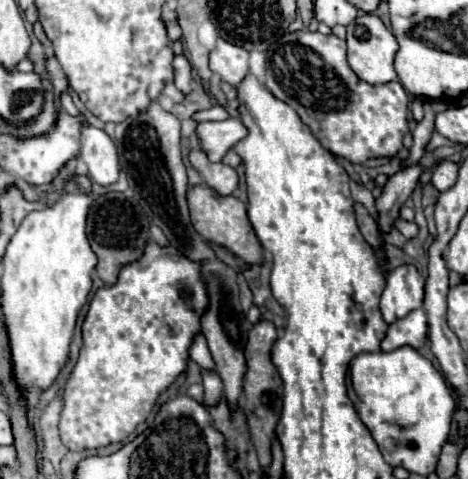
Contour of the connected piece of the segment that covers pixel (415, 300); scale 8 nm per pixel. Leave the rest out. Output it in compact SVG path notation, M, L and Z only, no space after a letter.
M406 264L398 266L388 274L386 290L380 300L382 318L392 324L398 318L404 318L416 308L422 308L424 302L424 278L420 272Z

